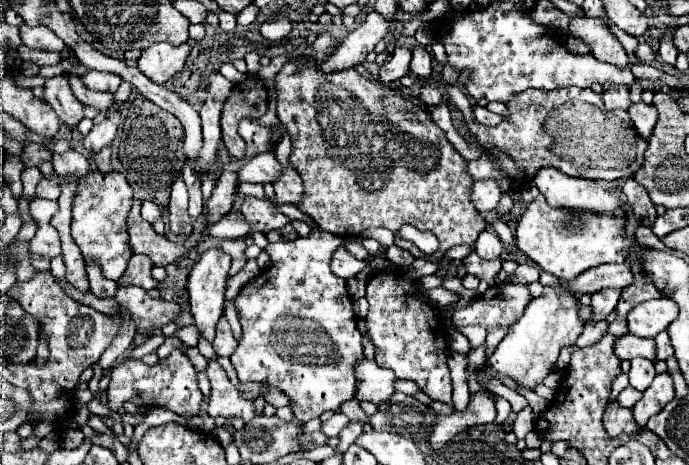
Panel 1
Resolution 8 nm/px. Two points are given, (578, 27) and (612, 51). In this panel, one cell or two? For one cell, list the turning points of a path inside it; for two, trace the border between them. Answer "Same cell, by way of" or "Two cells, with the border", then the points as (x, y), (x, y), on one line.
Same cell, by way of (597, 34)

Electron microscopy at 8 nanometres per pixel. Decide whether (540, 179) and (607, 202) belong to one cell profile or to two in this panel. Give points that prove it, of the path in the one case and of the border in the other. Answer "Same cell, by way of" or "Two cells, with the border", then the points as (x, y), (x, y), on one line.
Same cell, by way of (595, 202)

